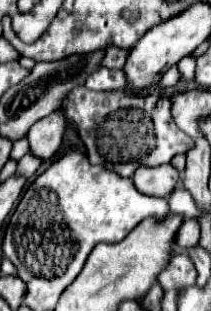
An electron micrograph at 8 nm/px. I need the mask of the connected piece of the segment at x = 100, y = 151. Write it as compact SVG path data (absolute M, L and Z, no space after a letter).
M75 87L63 97L61 107L67 125L73 127L87 149L93 165L107 165L123 177L131 177L133 163L155 167L169 163L175 155L187 153L193 145L171 117L171 99L163 95L131 95L127 91L89 91Z

